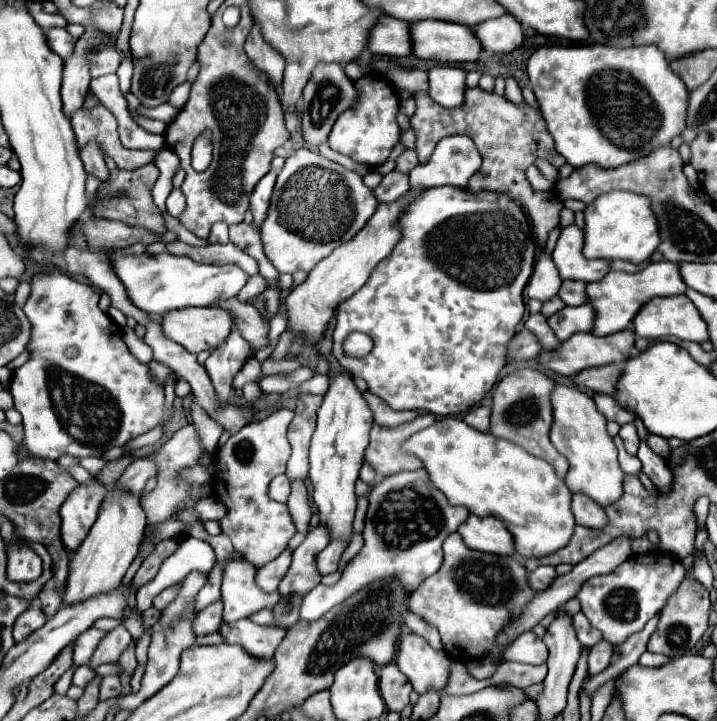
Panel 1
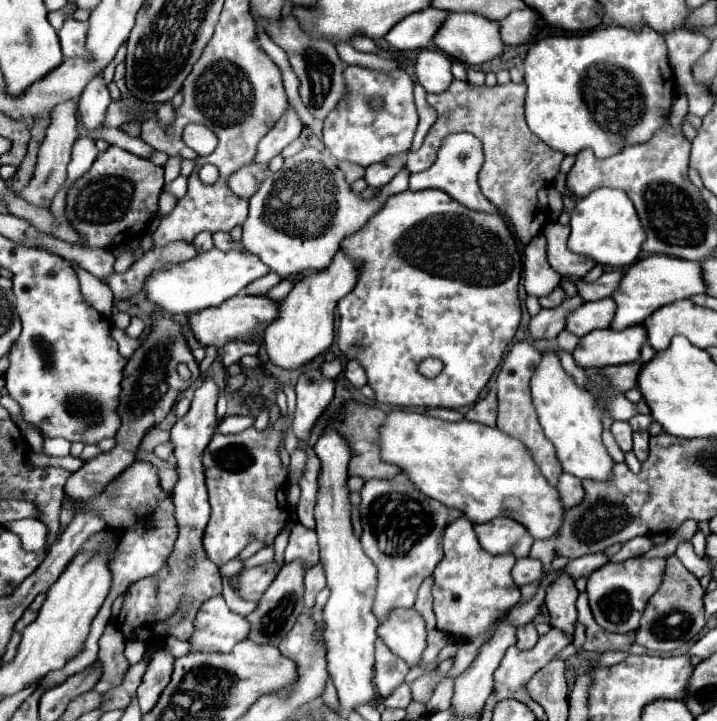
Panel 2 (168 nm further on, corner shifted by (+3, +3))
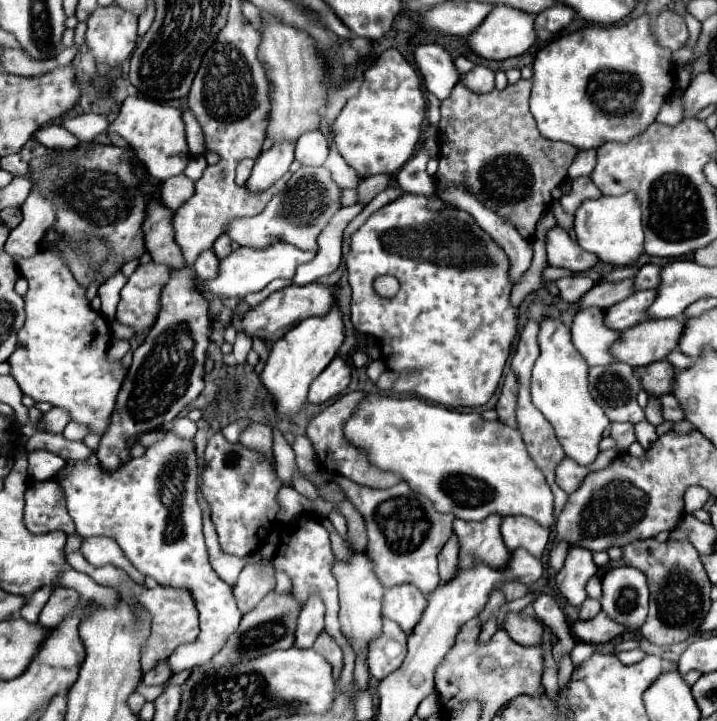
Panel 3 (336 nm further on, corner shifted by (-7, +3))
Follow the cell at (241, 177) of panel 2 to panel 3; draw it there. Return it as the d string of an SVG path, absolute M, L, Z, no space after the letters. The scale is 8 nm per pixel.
M244 159L244 161L238 165L238 169L236 169L236 183L238 183L238 185L246 185L248 177L250 177L250 173L252 173L252 167L254 167L254 161L252 161L252 159Z

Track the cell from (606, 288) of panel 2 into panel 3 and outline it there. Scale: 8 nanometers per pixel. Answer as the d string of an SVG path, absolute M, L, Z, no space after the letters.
M644 265L638 269L638 273L634 275L634 291L642 291L642 289L654 289L658 285L658 265Z

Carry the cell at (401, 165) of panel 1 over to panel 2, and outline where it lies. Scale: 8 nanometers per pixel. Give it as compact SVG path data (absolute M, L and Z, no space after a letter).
M390 157L388 161L384 163L374 163L366 169L366 175L364 175L364 181L368 183L368 187L384 187L402 167L406 165L404 157Z

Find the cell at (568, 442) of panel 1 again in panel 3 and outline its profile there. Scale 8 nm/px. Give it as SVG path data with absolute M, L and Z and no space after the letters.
M544 319L540 323L538 343L540 357L532 369L532 403L552 423L564 453L586 467L598 457L602 433L610 421L588 391L588 365L578 355L570 339L570 329L556 319Z

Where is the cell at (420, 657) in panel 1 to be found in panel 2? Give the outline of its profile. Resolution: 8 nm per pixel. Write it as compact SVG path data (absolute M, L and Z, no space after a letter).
M416 609L390 611L388 619L380 623L378 635L386 641L392 653L402 657L408 667L414 667L422 659L426 647L426 623Z

